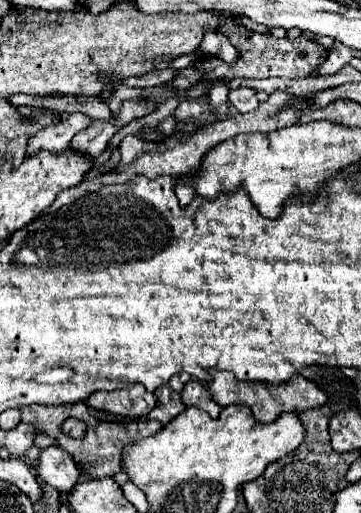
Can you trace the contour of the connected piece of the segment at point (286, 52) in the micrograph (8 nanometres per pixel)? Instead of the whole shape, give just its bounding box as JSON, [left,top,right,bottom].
[174,20,328,88]

